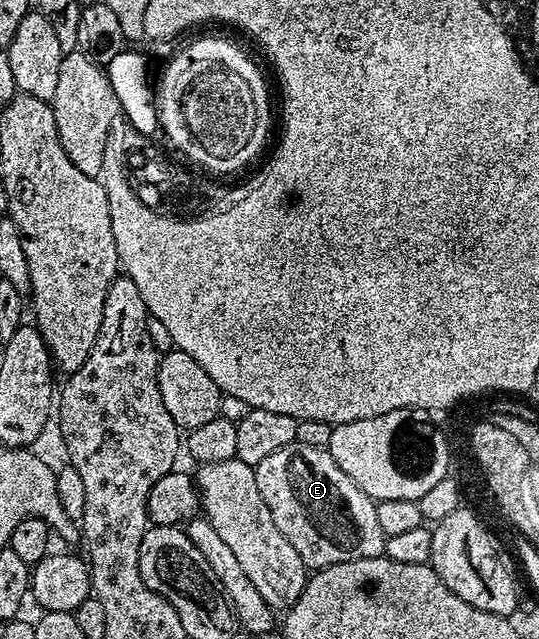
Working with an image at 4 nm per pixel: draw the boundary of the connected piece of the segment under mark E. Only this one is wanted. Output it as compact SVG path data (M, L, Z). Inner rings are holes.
M297 443L288 447L280 447L273 455L268 455L259 465L254 466L256 487L260 487L260 495L264 495L264 503L268 503L268 511L272 511L272 520L284 534L284 539L296 547L296 555L304 559L307 570L327 569L336 563L348 563L356 559L372 559L380 557L386 551L386 536L380 531L380 522L376 516L376 503L332 459L329 449L304 447Z

